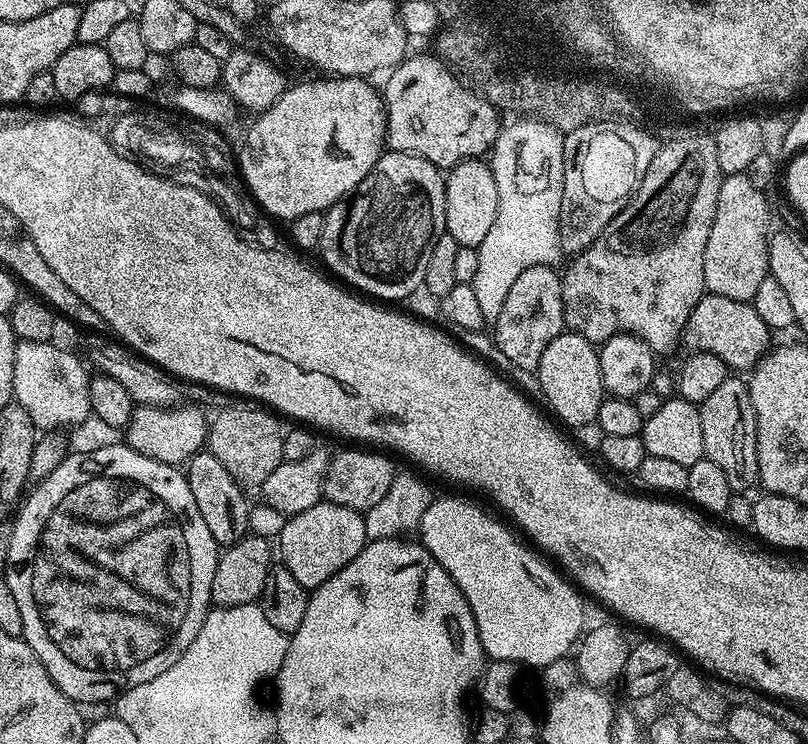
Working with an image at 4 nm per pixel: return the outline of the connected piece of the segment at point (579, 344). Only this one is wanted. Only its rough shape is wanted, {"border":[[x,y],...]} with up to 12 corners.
{"border":[[565,330],[535,374],[561,425],[606,399],[597,345]]}

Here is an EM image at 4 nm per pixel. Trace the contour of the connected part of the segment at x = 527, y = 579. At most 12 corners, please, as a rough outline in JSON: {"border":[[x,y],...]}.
{"border":[[433,499],[418,540],[485,657],[543,670],[585,627],[577,589],[511,527]]}

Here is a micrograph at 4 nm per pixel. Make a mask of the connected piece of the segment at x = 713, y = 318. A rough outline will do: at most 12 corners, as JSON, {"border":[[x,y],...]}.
{"border":[[706,294],[682,340],[753,367],[770,329],[751,303]]}

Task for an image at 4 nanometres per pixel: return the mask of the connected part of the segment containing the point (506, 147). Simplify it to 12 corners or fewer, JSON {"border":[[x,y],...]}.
{"border":[[520,118],[491,149],[484,303],[560,250],[564,136]]}

